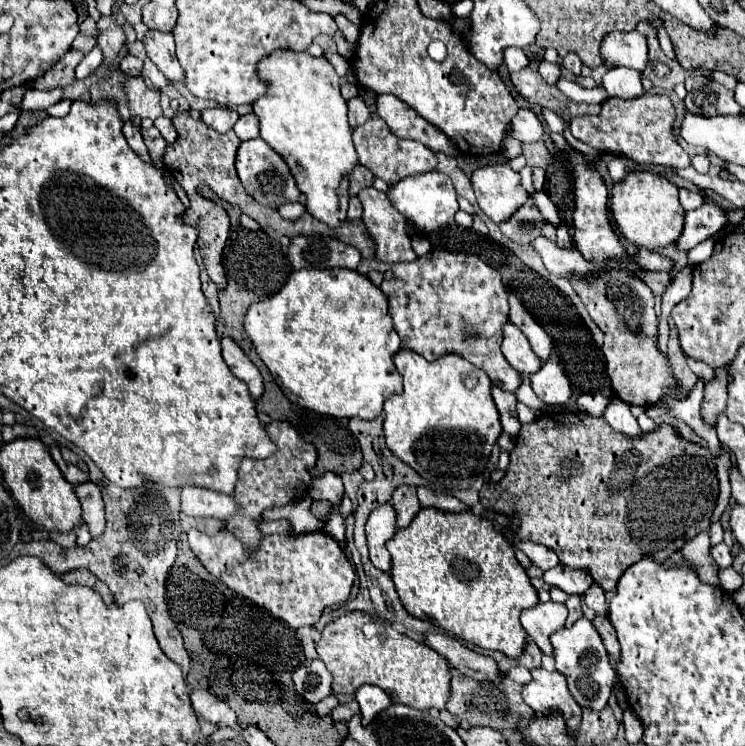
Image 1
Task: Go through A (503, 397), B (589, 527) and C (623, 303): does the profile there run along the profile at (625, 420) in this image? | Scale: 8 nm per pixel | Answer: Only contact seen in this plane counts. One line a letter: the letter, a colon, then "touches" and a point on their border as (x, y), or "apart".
A: apart
B: touches (618, 430)
C: touches (622, 400)

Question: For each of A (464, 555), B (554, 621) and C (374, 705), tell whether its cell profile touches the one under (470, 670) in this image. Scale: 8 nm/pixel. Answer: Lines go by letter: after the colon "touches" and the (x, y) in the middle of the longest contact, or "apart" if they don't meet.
A: touches (455, 638)
B: apart
C: apart

